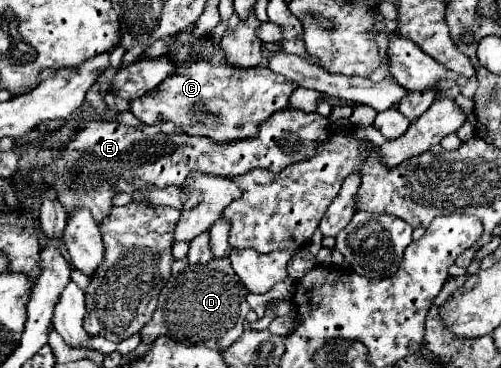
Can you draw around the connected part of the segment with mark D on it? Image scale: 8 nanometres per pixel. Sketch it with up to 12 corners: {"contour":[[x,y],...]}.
{"contour":[[228,258],[166,282],[144,344],[168,336],[226,350],[248,290]]}

